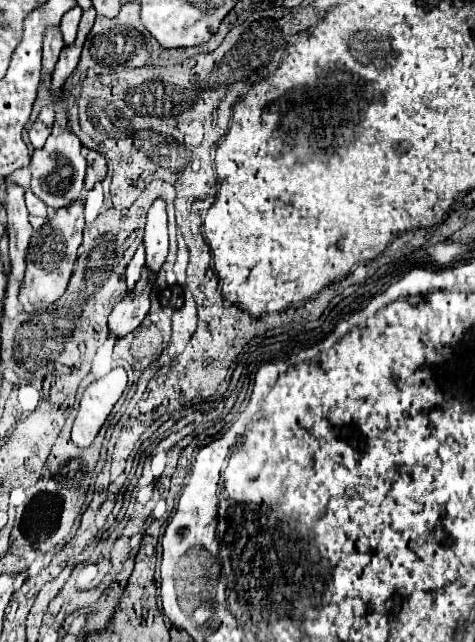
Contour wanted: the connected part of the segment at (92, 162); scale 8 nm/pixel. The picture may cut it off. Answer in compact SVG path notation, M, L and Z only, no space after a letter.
M97 151L87 153L87 175L85 175L85 189L93 189L95 183L103 181L107 173L107 163Z

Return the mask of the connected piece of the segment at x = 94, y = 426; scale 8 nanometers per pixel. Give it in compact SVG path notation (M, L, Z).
M115 367L105 377L87 385L81 395L79 411L71 429L71 439L77 447L89 447L89 443L93 443L113 405L125 391L125 385L127 373L123 367Z

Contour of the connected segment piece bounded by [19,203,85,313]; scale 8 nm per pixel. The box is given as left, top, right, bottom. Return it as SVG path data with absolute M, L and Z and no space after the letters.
M71 203L69 207L55 211L53 219L47 225L43 225L39 231L35 231L27 251L27 271L25 271L23 287L19 293L19 301L23 303L23 309L27 313L33 313L37 309L51 305L65 293L71 271L73 271L73 261L77 257L77 249L81 245L83 225L85 225L83 203Z

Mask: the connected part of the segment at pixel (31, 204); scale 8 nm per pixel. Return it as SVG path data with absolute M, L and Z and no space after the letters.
M25 191L25 201L27 201L27 209L31 215L37 215L37 217L47 217L47 205L33 193L33 191Z

